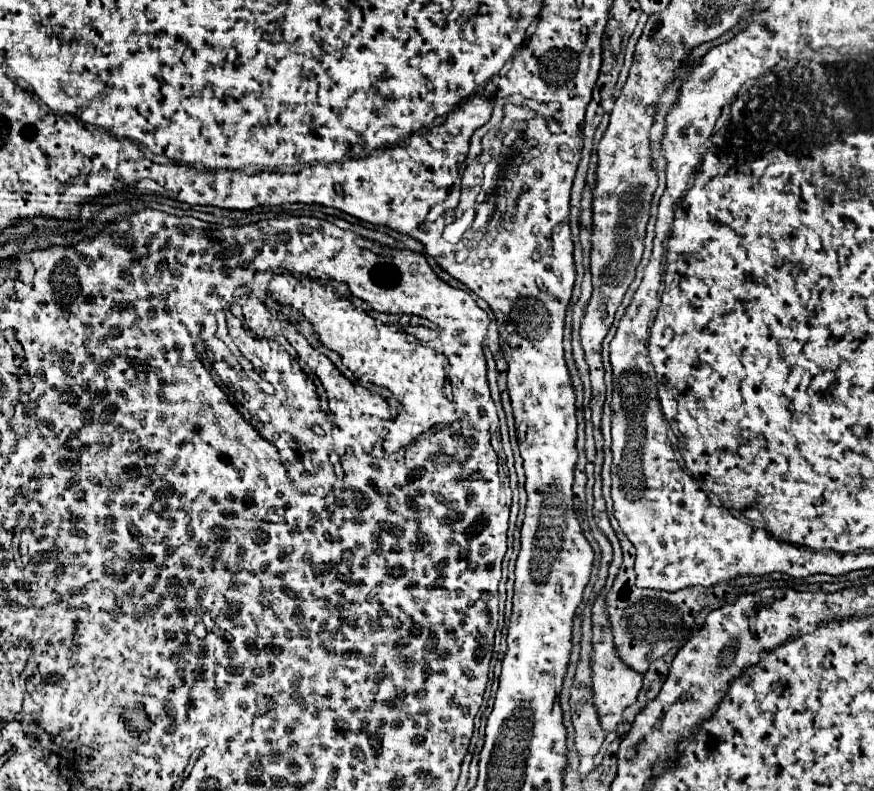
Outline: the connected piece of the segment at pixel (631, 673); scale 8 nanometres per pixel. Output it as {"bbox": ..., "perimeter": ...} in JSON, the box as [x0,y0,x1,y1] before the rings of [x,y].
{"bbox":[592,669,642,733],"perimeter":[[[592,669],[594,701],[604,731],[610,733],[622,721],[622,713],[632,705],[642,689],[642,673],[634,669]]]}

